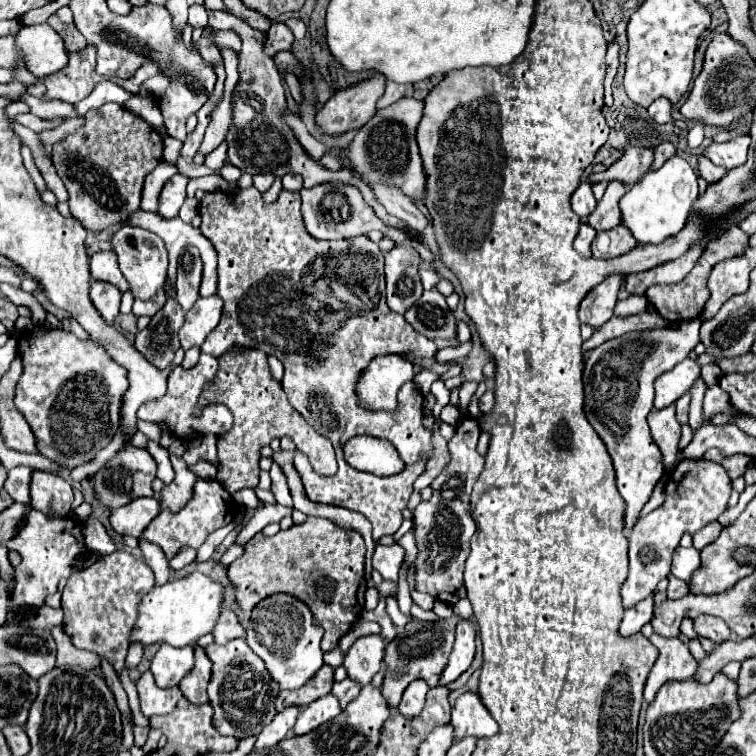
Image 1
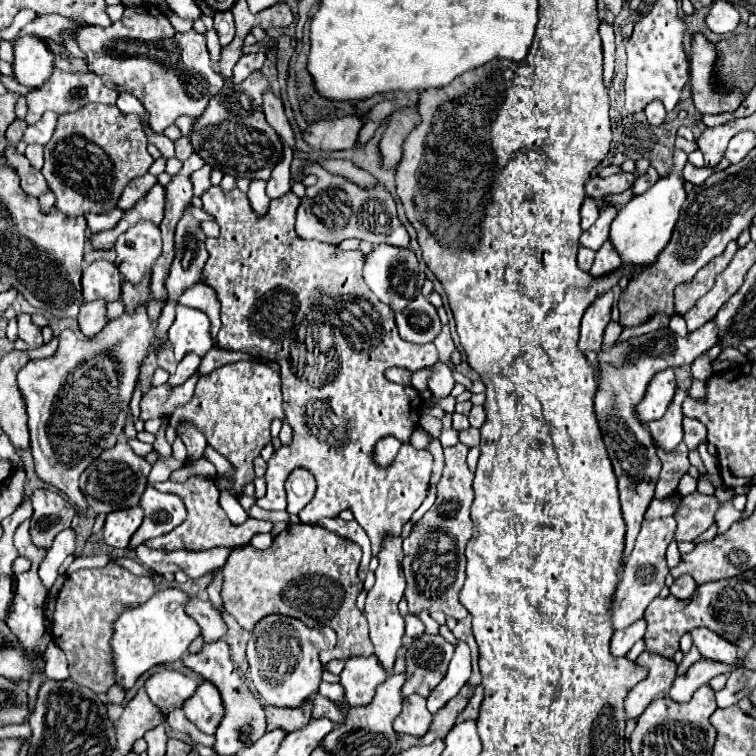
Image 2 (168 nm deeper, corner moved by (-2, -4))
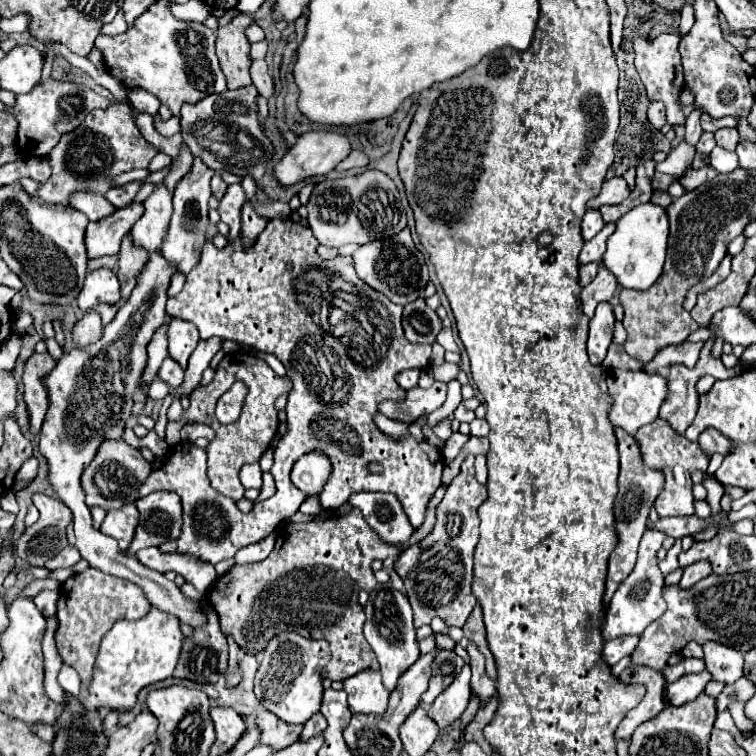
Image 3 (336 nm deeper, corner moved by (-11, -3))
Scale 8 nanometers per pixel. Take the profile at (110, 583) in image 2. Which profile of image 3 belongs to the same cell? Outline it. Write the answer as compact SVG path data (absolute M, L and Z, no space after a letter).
M88 567L86 571L76 573L66 583L62 583L56 611L56 647L62 661L78 671L84 689L88 689L88 683L92 681L100 639L112 629L112 623L120 619L140 619L150 611L150 607L152 605L148 603L148 597L144 591L140 591L140 587L136 587L136 583L106 575L94 567Z

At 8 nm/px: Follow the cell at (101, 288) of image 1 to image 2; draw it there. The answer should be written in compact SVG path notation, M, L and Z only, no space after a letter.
M95 300L91 304L81 304L79 316L79 330L87 336L93 338L95 334L99 334L103 330L103 326L107 324L107 316L105 316L105 300Z

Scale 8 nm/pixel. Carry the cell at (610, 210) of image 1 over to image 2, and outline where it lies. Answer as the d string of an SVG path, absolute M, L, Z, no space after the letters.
M609 206L609 208L605 208L605 210L601 210L597 222L595 222L589 230L585 230L585 232L581 234L581 240L579 240L581 246L597 252L597 250L601 248L601 244L607 240L607 236L609 236L609 226L611 226L611 222L615 220L615 216L617 216L617 208L615 208L615 206Z

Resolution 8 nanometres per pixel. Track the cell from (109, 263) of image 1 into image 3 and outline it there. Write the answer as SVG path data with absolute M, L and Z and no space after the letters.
M108 267L90 271L78 295L78 307L82 311L90 311L98 303L118 303L118 301L120 301L120 283L116 273Z

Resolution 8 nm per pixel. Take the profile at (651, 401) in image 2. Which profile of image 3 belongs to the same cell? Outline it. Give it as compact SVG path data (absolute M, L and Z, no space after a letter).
M612 369L606 375L608 381L608 391L612 397L612 405L608 411L608 417L612 425L622 427L628 433L636 433L640 427L652 423L658 419L658 411L668 397L668 383L666 377L662 375L646 375L644 371L622 371L622 369Z

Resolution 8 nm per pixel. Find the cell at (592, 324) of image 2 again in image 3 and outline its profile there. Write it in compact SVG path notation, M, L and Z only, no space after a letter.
M600 303L596 307L596 315L590 319L590 335L588 335L588 355L592 365L600 365L606 357L606 351L612 343L614 329L614 313L610 303Z

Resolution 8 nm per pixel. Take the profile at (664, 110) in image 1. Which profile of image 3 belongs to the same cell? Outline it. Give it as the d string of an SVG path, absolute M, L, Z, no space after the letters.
M650 103L650 107L648 107L648 121L650 121L656 129L662 129L662 127L666 125L664 103Z

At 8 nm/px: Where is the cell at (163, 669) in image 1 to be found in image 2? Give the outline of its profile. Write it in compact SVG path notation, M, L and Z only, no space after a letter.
M167 668L153 674L145 682L145 692L149 700L161 710L163 716L173 712L175 708L181 708L183 702L193 696L195 688L197 684L191 678L183 676L181 672L167 670Z

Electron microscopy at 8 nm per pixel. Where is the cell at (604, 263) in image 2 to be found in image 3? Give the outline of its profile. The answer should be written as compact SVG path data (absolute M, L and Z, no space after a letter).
M600 263L596 279L592 279L592 283L582 289L582 295L580 295L582 297L582 311L588 317L594 317L596 305L602 301L610 301L616 287L618 287L616 277L608 269L604 269L604 263Z

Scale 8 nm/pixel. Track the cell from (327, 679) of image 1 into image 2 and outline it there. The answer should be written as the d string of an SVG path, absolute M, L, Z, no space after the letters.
M311 702L305 704L303 708L271 708L271 706L265 706L265 716L267 716L267 732L275 730L275 728L281 728L285 730L287 734L293 732L293 730L299 730L303 726L309 724L311 720Z

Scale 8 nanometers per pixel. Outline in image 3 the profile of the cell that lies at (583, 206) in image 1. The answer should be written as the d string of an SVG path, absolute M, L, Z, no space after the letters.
M588 209L586 215L584 215L584 221L582 221L582 237L588 241L588 239L592 239L602 227L604 227L604 219L602 219L600 211L598 211L598 209Z

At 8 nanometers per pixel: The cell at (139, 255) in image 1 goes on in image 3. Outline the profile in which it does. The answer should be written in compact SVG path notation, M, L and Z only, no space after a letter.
M160 185L158 191L154 191L144 201L144 207L144 215L134 223L130 231L132 243L146 249L148 253L160 253L160 247L168 233L168 219L172 217L172 193Z

